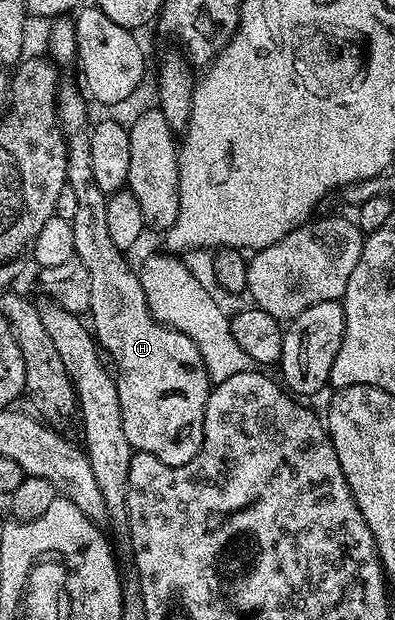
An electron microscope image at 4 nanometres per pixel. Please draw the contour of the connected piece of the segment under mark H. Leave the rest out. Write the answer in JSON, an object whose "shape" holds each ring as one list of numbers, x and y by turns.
{"shape":[[66,82,58,85,58,123,66,135,66,183,76,193,76,218,69,220,75,238,75,257,88,270,88,283,92,285,89,315,92,320,92,335,100,345,101,351,108,354,112,361,113,371,118,381,120,394,120,414,124,418,124,434,128,442,139,452,147,452,168,466,187,464,202,448,204,434,204,414,206,403,210,397,212,381,202,361,200,350,192,338,183,332,177,332,166,324,154,319,148,306,148,298,144,294,142,277,137,271,130,269,125,260,123,249,112,242,108,230,107,193,100,190,96,182,96,174,92,170,92,150,90,134,86,124,87,97,74,84]]}

